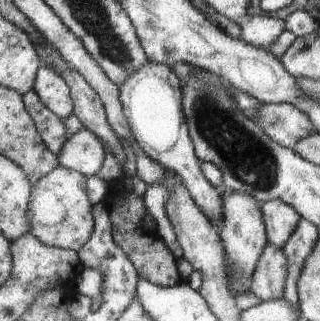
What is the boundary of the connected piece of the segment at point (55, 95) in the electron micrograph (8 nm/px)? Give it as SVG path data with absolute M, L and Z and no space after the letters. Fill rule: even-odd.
M53 66L41 67L34 90L38 93L41 103L49 106L61 119L66 120L74 114L72 89Z

